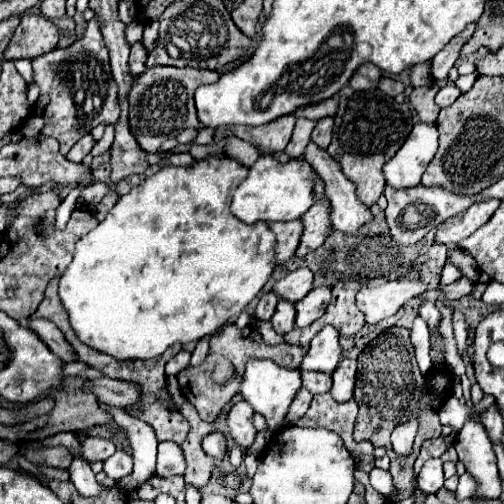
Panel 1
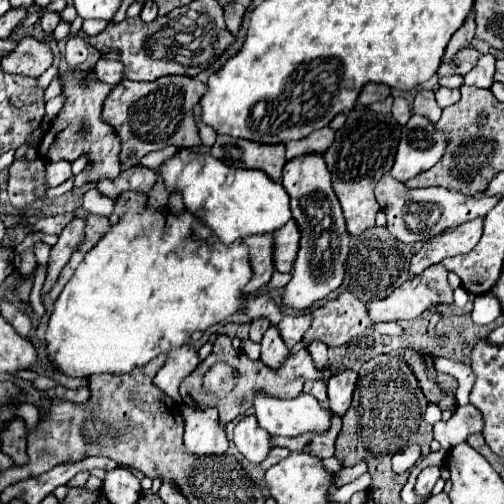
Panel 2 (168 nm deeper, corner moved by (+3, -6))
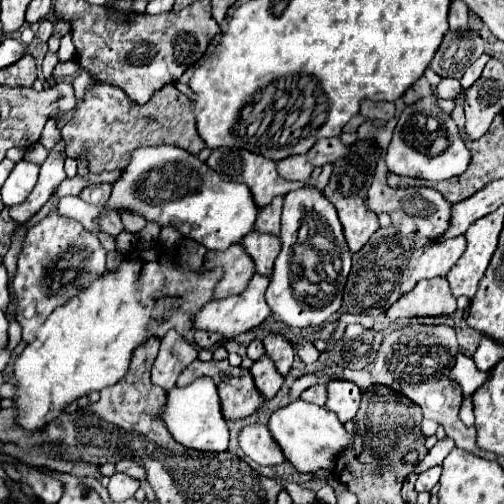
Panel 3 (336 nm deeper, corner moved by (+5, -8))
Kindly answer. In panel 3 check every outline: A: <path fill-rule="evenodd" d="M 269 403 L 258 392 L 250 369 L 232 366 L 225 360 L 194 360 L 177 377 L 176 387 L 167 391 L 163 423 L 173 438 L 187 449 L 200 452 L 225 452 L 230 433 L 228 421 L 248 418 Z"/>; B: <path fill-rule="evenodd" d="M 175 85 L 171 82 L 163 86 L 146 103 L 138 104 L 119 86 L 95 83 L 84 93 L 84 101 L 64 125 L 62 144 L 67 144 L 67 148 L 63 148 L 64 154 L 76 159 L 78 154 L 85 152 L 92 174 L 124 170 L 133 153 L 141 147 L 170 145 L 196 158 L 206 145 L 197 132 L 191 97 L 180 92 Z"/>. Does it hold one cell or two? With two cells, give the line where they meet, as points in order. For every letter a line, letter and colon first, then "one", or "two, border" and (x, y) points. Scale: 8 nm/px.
A: two, border (176, 387), (183, 387), (201, 376), (210, 377), (216, 388), (221, 413), (226, 422)
B: one

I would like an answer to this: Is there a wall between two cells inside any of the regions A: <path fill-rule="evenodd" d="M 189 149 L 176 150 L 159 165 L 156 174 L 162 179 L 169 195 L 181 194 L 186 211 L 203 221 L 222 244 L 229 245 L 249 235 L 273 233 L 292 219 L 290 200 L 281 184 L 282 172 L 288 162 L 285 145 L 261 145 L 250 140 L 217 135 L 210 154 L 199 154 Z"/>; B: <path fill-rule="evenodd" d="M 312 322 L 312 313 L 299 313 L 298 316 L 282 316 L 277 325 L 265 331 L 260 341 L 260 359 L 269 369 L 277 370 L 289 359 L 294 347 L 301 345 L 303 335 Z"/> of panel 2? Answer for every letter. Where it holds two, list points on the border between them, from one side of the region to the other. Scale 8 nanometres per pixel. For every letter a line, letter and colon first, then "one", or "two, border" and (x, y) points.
A: two, border (209, 154), (231, 167), (260, 169), (268, 177), (280, 183)
B: two, border (276, 325), (278, 335), (290, 352)

